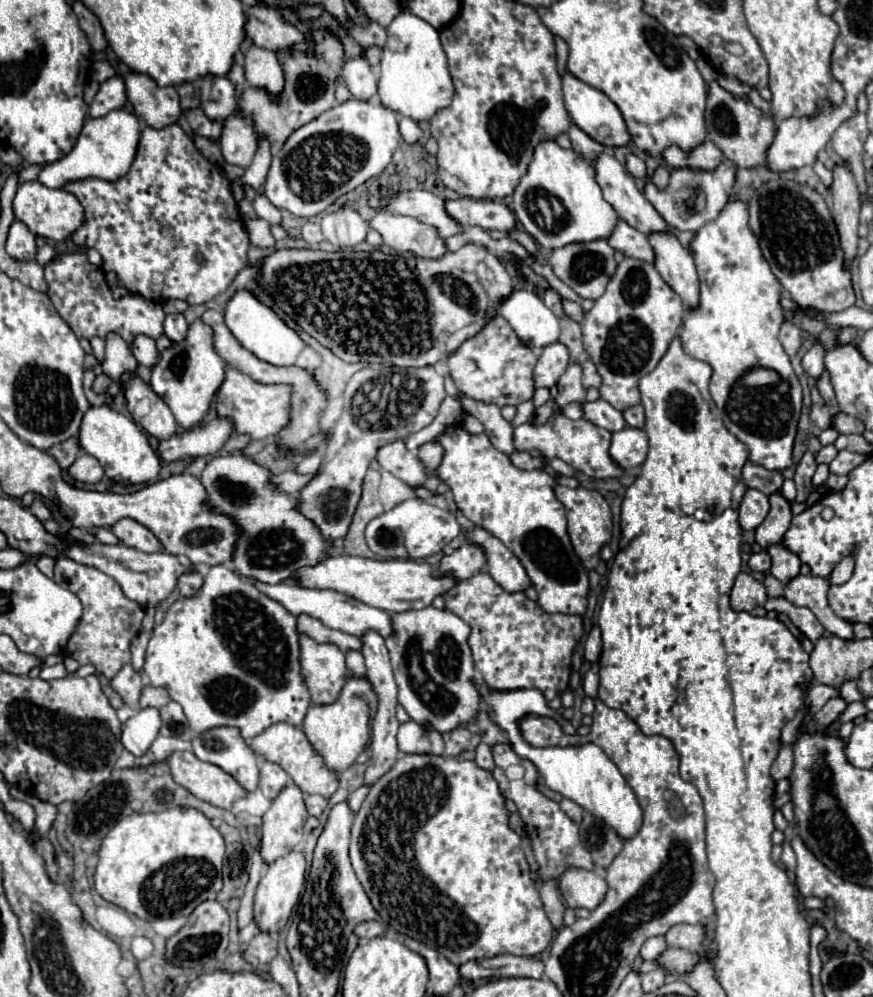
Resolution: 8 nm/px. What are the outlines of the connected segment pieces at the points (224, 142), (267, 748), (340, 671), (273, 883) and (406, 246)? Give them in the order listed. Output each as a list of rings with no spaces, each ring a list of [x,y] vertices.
[[[230,115],[226,119],[226,125],[222,131],[220,149],[222,149],[226,163],[246,169],[258,149],[258,141],[256,141],[252,123],[244,117]]]
[[[274,723],[268,729],[264,729],[260,735],[256,735],[250,741],[250,749],[264,757],[270,763],[280,765],[290,777],[292,781],[302,789],[302,793],[310,795],[310,793],[318,793],[322,797],[330,797],[336,789],[338,789],[338,781],[336,781],[336,773],[330,771],[324,761],[312,751],[312,745],[308,743],[306,735],[302,729],[294,727],[294,725],[286,725],[286,723]]]
[[[300,635],[300,673],[314,705],[334,703],[346,683],[344,653],[332,643],[320,645]]]
[[[292,851],[286,857],[280,857],[278,861],[274,861],[268,867],[268,871],[260,879],[256,895],[254,895],[254,921],[260,927],[260,931],[278,933],[280,929],[284,929],[284,925],[288,923],[290,913],[296,907],[300,893],[304,889],[304,883],[306,883],[304,873],[306,873],[306,861],[304,861],[304,855],[298,851]]]
[[[380,211],[370,221],[370,227],[376,229],[382,235],[384,243],[398,253],[412,251],[414,255],[426,259],[438,259],[446,253],[444,239],[438,235],[438,231],[414,217]]]

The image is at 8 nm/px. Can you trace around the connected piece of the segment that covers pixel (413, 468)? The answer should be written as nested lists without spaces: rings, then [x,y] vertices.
[[[392,441],[392,443],[382,445],[382,449],[378,449],[376,459],[386,471],[396,475],[410,487],[424,485],[424,481],[428,477],[426,469],[422,467],[422,463],[416,457],[416,453],[408,451],[404,441]]]

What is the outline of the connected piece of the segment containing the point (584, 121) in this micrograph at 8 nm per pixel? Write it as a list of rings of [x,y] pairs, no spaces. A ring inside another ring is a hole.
[[[568,71],[562,75],[562,91],[564,91],[566,109],[568,109],[574,125],[578,125],[584,133],[588,133],[592,139],[596,139],[598,143],[602,143],[606,147],[618,147],[618,145],[630,143],[630,135],[628,135],[626,123],[622,119],[622,113],[602,91],[590,87],[588,83],[580,81],[578,77],[574,77]]]

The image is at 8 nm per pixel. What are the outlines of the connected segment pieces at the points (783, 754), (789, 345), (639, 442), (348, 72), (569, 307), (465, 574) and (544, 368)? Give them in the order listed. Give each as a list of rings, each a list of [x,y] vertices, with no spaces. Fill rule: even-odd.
[[[782,745],[782,749],[780,749],[780,753],[778,753],[776,761],[772,763],[772,771],[770,771],[770,775],[772,775],[772,779],[774,779],[774,781],[778,781],[778,779],[788,777],[788,775],[792,773],[792,769],[794,769],[792,745]]]
[[[784,319],[782,327],[780,327],[780,333],[778,333],[778,339],[780,339],[784,351],[790,357],[794,357],[798,353],[798,349],[800,349],[800,343],[802,343],[802,331],[792,321]]]
[[[626,427],[622,431],[612,433],[610,455],[622,469],[642,465],[646,453],[648,453],[648,437],[642,429]]]
[[[360,55],[354,59],[348,59],[342,69],[342,81],[350,89],[350,93],[356,99],[368,101],[376,95],[376,77],[372,73],[370,63]]]
[[[564,301],[564,313],[570,317],[570,319],[574,319],[574,321],[582,321],[584,319],[584,311],[582,311],[582,307],[578,305],[578,303],[574,303],[574,301]]]
[[[464,543],[454,553],[444,555],[436,569],[438,569],[438,573],[450,573],[450,577],[454,577],[454,581],[464,581],[464,579],[470,579],[476,573],[480,573],[484,563],[486,563],[486,559],[484,559],[482,549],[478,545]]]
[[[552,343],[544,347],[538,355],[534,367],[534,389],[540,387],[554,387],[558,377],[568,367],[568,349],[562,343]]]

